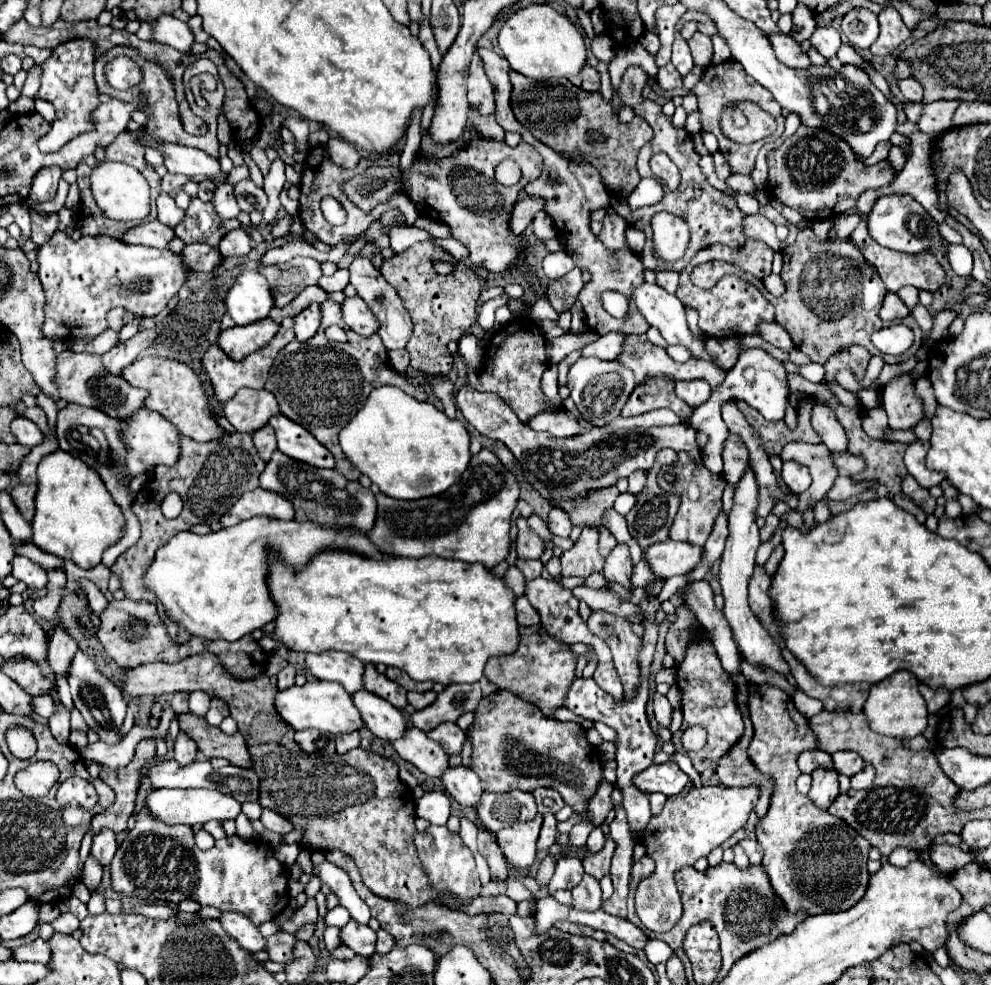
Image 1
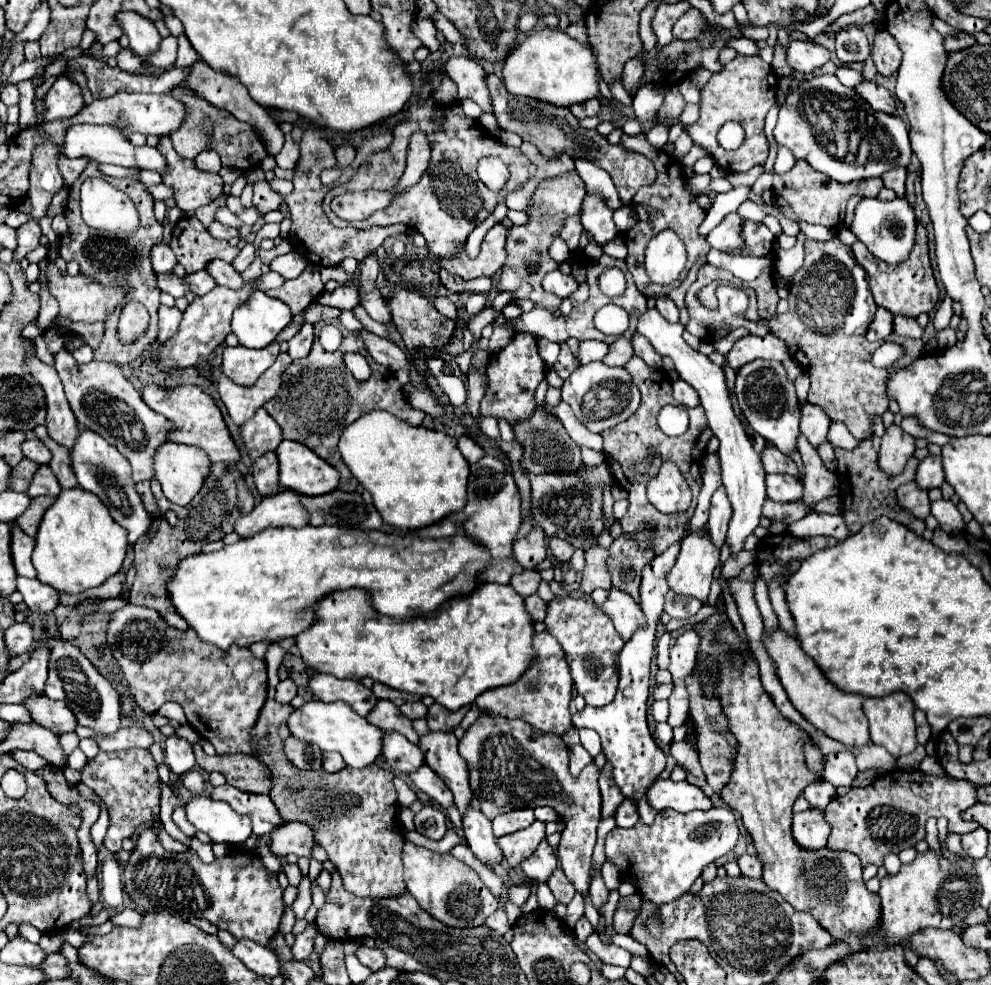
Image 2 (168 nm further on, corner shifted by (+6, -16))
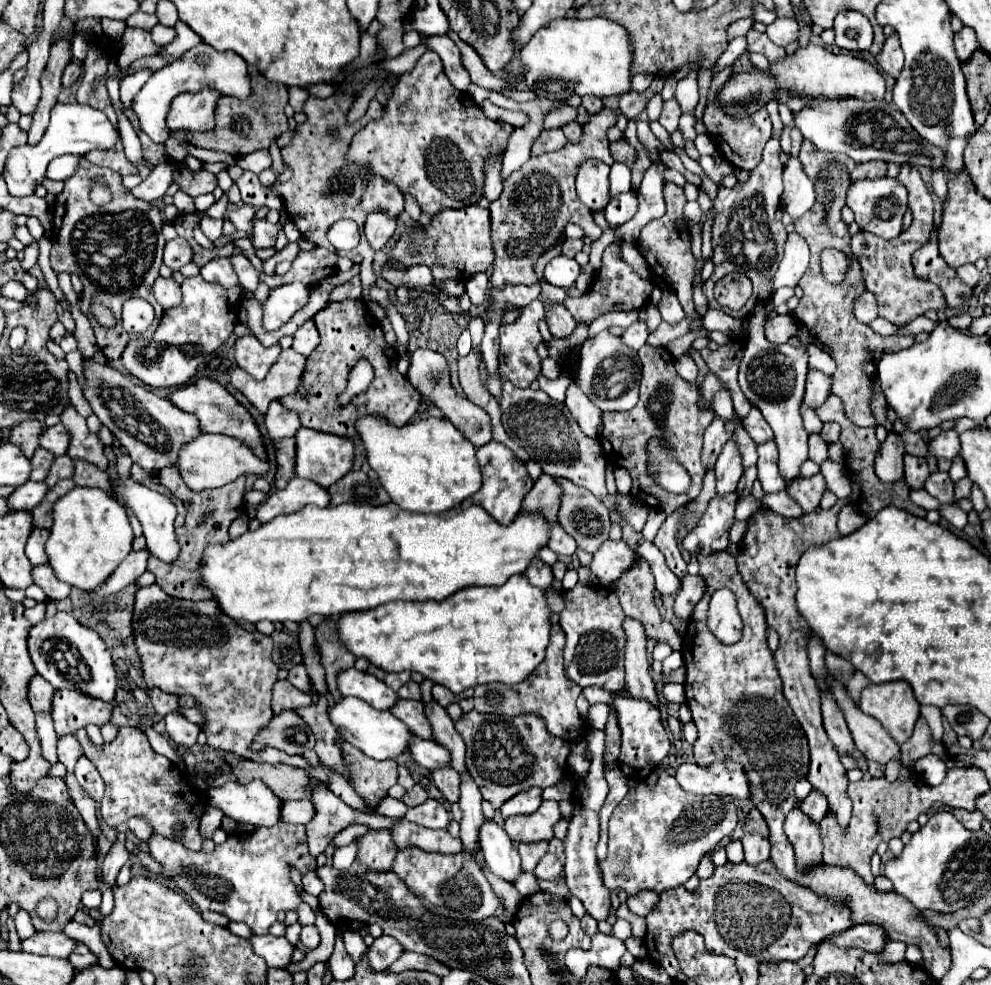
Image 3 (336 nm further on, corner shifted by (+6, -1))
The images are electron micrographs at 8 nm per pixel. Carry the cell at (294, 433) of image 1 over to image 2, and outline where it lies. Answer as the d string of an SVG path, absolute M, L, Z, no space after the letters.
M283 440L275 454L279 458L279 480L285 488L307 496L325 494L337 488L339 472L307 446Z

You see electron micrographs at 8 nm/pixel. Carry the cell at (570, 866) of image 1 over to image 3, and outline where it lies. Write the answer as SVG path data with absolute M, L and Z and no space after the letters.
M547 853L533 869L537 879L555 879L561 871L563 871L563 865L559 863L559 859L553 853Z

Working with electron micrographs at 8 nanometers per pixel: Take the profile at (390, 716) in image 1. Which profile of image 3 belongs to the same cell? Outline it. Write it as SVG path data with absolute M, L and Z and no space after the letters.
M413 737L409 753L421 767L427 769L451 767L451 753L435 741L421 741L419 737Z

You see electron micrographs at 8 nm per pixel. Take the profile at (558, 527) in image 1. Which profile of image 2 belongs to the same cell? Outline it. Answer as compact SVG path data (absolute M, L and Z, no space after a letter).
M557 536L549 538L549 550L561 562L567 562L571 558L571 554L575 552L575 548L571 544L565 544L565 540L557 540Z

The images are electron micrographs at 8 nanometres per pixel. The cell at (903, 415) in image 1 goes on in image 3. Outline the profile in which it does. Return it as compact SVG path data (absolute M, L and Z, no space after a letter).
M889 433L887 441L879 447L879 455L875 459L875 473L885 483L895 483L903 479L903 455L905 447L897 433Z

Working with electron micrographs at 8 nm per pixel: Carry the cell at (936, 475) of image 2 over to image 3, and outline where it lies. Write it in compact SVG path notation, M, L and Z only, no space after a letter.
M955 429L951 431L943 431L939 437L935 437L929 445L929 453L933 457L943 457L943 459L955 459L961 451L961 445L959 445L959 433Z

